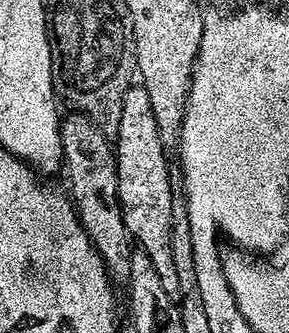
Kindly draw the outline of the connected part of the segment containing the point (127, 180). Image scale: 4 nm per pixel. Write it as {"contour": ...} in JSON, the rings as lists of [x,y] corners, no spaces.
{"contour":[[[133,86],[121,102],[121,122],[113,137],[117,174],[119,175],[119,205],[123,208],[125,226],[132,241],[149,254],[157,275],[169,289],[177,289],[177,269],[170,249],[169,232],[173,222],[173,194],[171,193],[172,169],[167,168],[168,149],[163,147],[153,118],[149,94],[141,86]]]}

